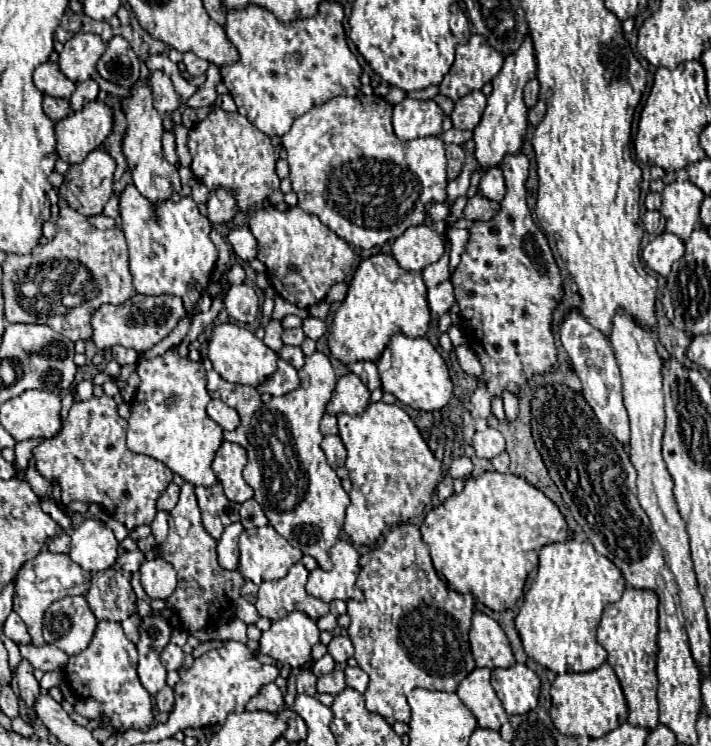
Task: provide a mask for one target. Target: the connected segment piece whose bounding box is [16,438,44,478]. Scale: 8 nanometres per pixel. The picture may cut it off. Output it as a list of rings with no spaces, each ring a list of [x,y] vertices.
[[[34,438],[34,440],[24,440],[24,442],[18,442],[18,444],[16,444],[16,466],[20,468],[18,478],[24,478],[26,468],[28,468],[28,460],[32,458],[32,450],[34,450],[38,444],[42,444],[42,442],[44,442],[44,440]]]

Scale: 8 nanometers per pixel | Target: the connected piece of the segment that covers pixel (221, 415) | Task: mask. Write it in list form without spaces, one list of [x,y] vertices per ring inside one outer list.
[[[210,400],[206,412],[216,424],[222,426],[222,430],[236,430],[236,426],[240,424],[240,416],[236,414],[236,410],[232,410],[220,400]]]

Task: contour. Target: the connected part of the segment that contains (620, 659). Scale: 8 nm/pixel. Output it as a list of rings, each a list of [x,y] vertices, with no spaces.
[[[626,588],[622,598],[608,604],[598,626],[598,644],[608,652],[608,664],[614,668],[626,704],[628,704],[628,724],[654,730],[658,722],[658,702],[656,702],[656,654],[658,654],[658,598],[652,590]]]

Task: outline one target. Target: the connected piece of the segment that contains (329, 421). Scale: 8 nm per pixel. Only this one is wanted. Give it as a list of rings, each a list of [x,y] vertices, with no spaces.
[[[324,414],[322,422],[320,422],[320,432],[326,436],[326,434],[338,434],[338,426],[336,426],[336,416],[330,416],[330,414]]]

